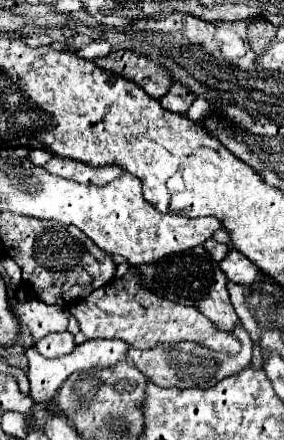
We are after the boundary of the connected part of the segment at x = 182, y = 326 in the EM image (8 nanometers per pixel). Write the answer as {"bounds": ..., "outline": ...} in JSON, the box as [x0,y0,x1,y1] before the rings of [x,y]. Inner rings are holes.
{"bounds":[70,269,240,355],"outline":[[[130,269],[124,277],[114,279],[110,285],[104,285],[100,289],[96,289],[94,293],[90,293],[90,297],[86,297],[86,301],[78,301],[74,305],[70,305],[70,313],[78,319],[82,333],[88,339],[122,339],[128,345],[136,347],[136,349],[154,349],[158,343],[174,343],[174,341],[194,341],[206,349],[212,351],[222,351],[228,355],[236,355],[240,351],[240,341],[236,337],[232,337],[230,333],[224,333],[222,329],[218,329],[208,317],[204,317],[202,313],[198,313],[194,307],[186,307],[168,299],[158,297],[156,293],[150,293],[146,289],[142,289],[138,285],[138,271]]]}

